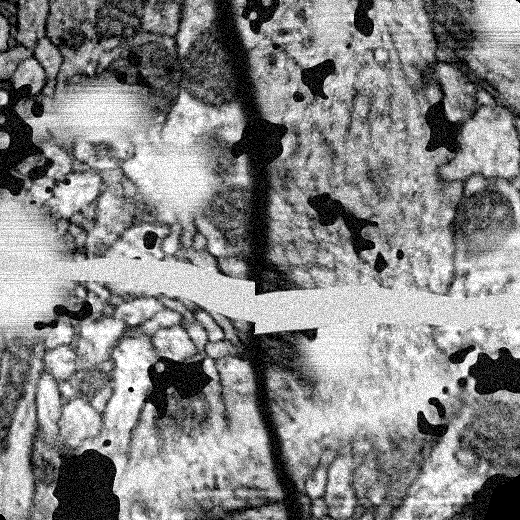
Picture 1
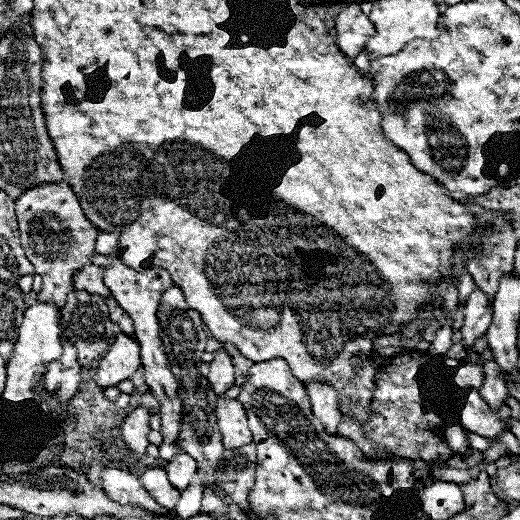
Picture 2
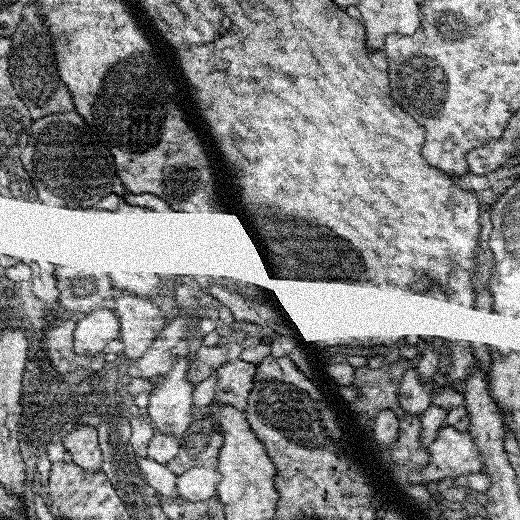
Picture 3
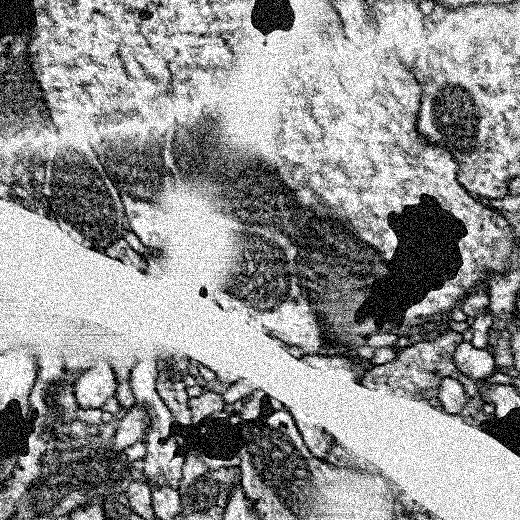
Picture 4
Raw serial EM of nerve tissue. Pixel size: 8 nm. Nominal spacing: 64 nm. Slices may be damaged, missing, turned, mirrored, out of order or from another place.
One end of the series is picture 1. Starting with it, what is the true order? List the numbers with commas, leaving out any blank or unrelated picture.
1, 3, 4, 2

